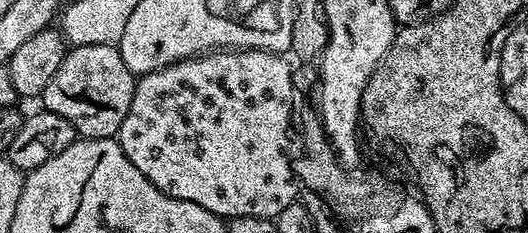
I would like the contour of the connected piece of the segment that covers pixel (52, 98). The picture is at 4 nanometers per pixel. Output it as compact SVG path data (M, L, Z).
M116 44L112 45L74 45L66 52L63 63L59 63L59 71L51 75L51 83L41 92L39 101L48 112L63 115L67 123L74 125L82 138L111 137L116 138L121 129L123 119L127 119L127 111L131 107L131 99L137 82L135 74L123 63L123 55Z

